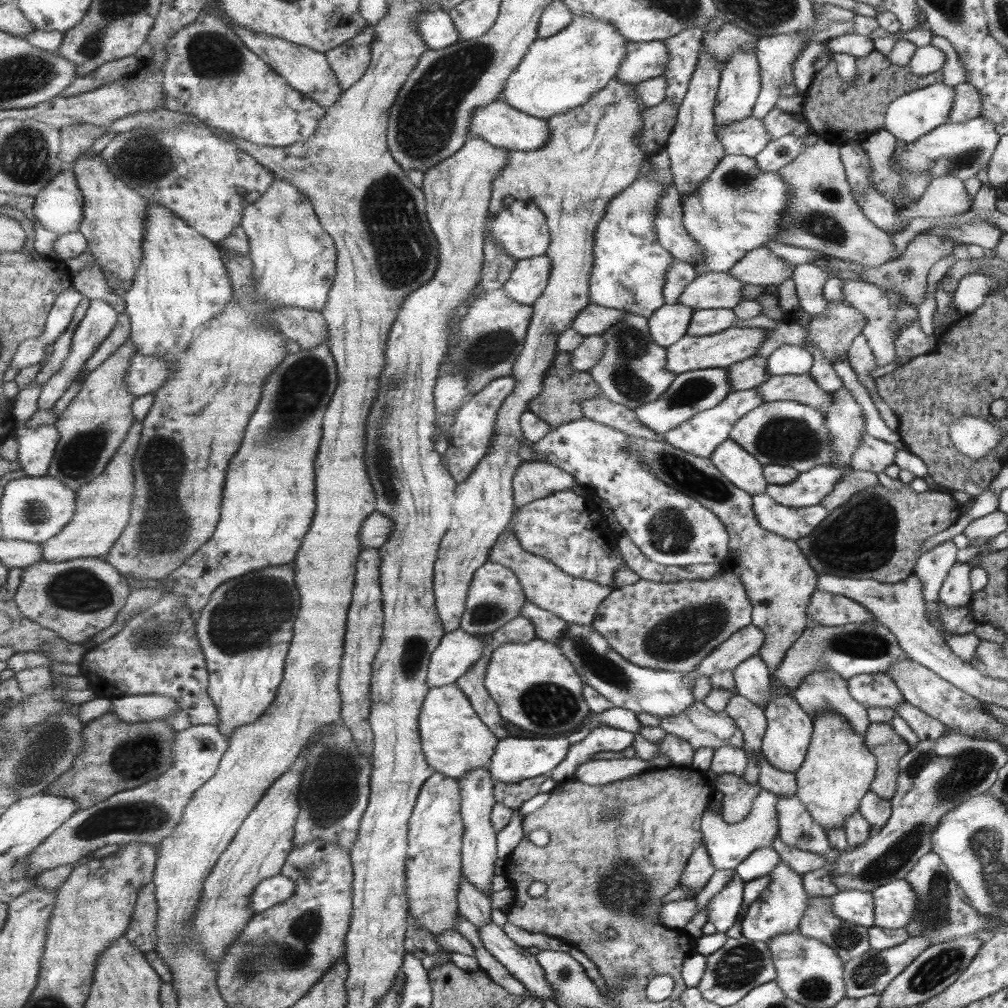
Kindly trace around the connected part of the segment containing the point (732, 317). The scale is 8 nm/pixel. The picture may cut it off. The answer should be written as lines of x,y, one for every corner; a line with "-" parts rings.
711,308
697,309
690,322
688,334
691,336
705,336
723,332
738,322
734,309

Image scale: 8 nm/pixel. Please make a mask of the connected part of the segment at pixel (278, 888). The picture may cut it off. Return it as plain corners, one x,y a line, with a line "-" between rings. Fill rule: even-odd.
283,874
272,876
255,889
251,908
255,915
263,914
270,908
289,900
296,890
298,890
296,882
288,876

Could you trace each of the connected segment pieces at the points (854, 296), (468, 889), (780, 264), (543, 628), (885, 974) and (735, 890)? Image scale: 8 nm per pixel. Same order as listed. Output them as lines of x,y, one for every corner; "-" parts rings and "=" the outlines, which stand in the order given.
841,279
842,293
845,300
853,308
857,309
864,316
864,325
860,334
866,338
866,343
871,349
877,366
889,364
894,357
894,340
896,339
898,328
903,324
909,324
912,320
918,320
918,308
909,303
894,303
886,297
882,290
867,281
=
462,874
458,896
459,913
469,918
478,928
491,921
491,895
483,894
468,878
=
763,245
748,252
729,273
746,285
765,287
768,284
779,285
792,278
793,268
=
528,599
524,604
522,614
534,622
539,637
555,644
559,644
566,630
570,627
570,623
564,621
554,612
545,610
=
915,936
907,938
897,946
883,950
869,948
863,956
851,958
843,963
843,986
847,998
861,998
862,996
881,995
881,992
891,980
895,979
900,972
913,961
923,950
928,950
932,946
927,936
=
737,873
728,882
723,891
718,892
707,904
707,920
716,932
724,932
735,925
740,918
744,905
744,888
746,882

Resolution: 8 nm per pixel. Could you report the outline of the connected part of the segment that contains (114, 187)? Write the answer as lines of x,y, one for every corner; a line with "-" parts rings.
103,155
79,157
75,162
66,164
63,170
72,170
76,174
78,185
83,191
85,200
84,219
80,226
80,232
88,241
89,251
96,256
99,266
105,272
112,277
117,277
120,283
129,288
143,260
142,244
145,241
145,234
147,234
148,200
142,194
139,194
139,191
131,188
124,180
115,176

